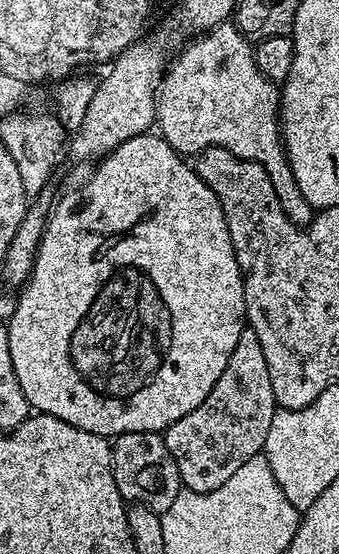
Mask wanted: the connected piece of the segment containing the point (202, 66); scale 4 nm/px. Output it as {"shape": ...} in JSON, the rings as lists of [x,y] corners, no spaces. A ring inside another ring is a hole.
{"shape":[[[226,21],[185,46],[189,45],[166,66],[161,86],[157,88],[155,123],[158,128],[161,126],[161,138],[185,157],[195,157],[208,147],[222,147],[236,151],[241,159],[263,165],[275,185],[285,216],[296,227],[308,227],[315,208],[299,193],[285,156],[279,122],[281,93],[278,84],[259,69],[250,40],[236,25]]]}

